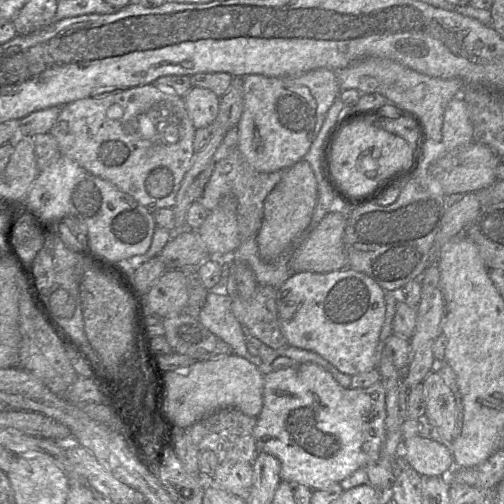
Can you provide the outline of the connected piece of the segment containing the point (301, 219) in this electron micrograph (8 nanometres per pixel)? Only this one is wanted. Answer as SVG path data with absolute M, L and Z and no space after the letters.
M300 160L286 169L280 182L264 200L263 219L256 234L259 253L264 261L276 260L290 243L295 243L309 226L318 198L315 174L305 160Z

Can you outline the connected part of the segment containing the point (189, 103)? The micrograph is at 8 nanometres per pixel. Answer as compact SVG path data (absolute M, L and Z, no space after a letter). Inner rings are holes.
M191 87L183 97L185 110L196 129L210 127L219 112L220 97L209 89Z

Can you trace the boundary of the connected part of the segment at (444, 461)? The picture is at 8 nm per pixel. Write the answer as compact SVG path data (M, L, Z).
M420 435L403 440L400 455L403 455L408 465L422 477L448 476L455 467L450 445Z

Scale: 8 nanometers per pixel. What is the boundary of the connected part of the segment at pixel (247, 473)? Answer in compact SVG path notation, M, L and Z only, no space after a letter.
M229 461L219 463L212 486L248 500L253 484L253 463Z

